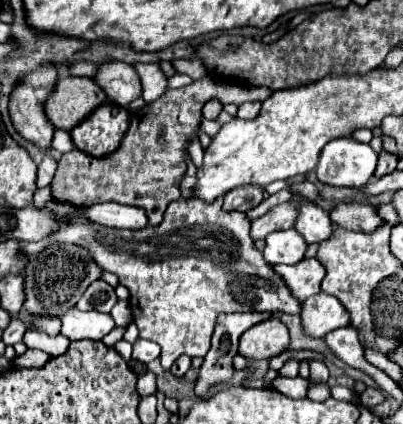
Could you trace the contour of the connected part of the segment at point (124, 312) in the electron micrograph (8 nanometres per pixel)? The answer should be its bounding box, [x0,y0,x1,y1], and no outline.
[110,300,133,327]

